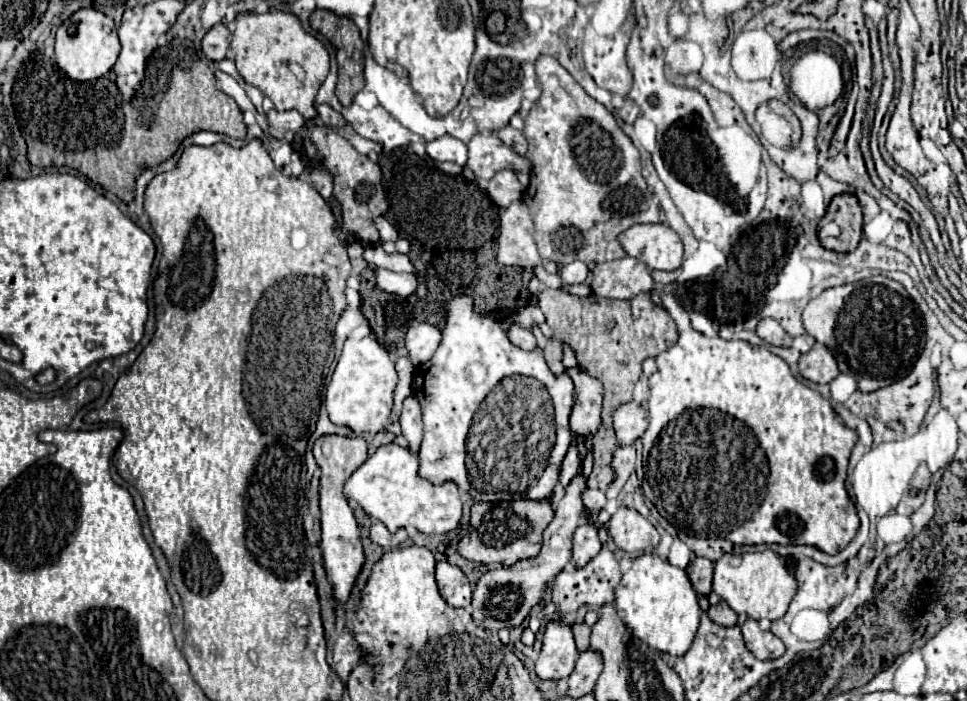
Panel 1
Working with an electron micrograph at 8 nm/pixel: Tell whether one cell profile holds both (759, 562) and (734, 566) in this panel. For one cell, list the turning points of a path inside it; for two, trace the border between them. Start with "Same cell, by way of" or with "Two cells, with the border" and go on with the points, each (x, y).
Same cell, by way of (735, 571)

